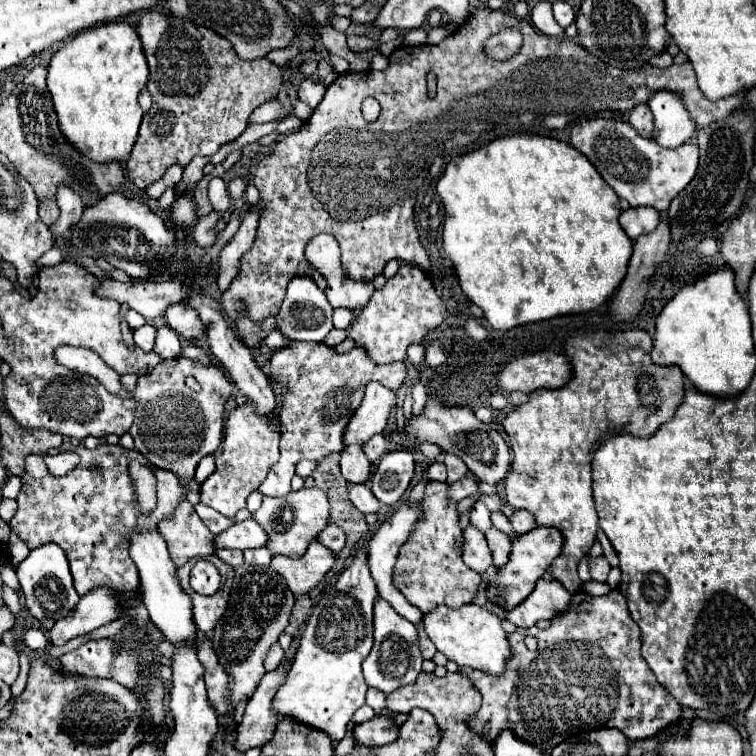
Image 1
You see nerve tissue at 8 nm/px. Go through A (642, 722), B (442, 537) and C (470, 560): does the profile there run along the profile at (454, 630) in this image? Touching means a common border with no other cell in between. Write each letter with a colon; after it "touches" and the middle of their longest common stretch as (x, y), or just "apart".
A: touches (504, 667)
B: touches (448, 606)
C: apart

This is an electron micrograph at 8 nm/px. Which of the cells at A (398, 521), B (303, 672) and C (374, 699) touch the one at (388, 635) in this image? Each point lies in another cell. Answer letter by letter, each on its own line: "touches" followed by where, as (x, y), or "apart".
A: touches (398, 612)
B: touches (372, 644)
C: touches (377, 688)

